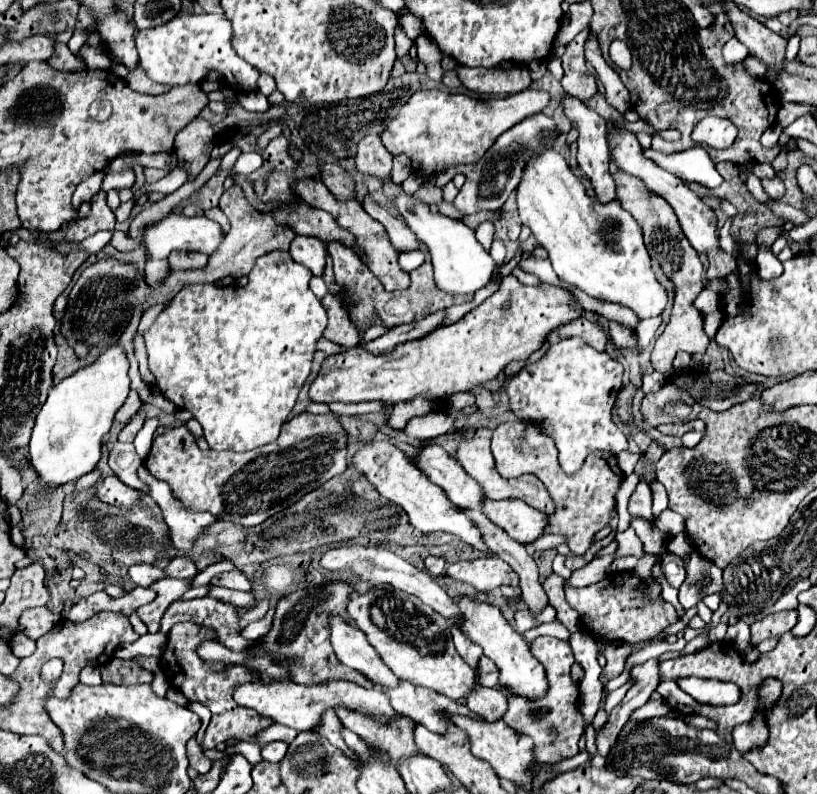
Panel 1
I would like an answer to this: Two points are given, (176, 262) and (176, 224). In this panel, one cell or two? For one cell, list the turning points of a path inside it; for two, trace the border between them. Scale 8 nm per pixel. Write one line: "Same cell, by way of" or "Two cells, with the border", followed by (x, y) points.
Two cells, with the border (167, 259), (173, 251), (192, 251), (193, 253), (207, 254), (209, 257)

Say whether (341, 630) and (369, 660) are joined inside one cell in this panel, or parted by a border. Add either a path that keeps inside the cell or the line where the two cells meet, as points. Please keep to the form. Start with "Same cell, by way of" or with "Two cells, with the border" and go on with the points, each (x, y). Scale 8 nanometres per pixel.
Same cell, by way of (346, 641)

